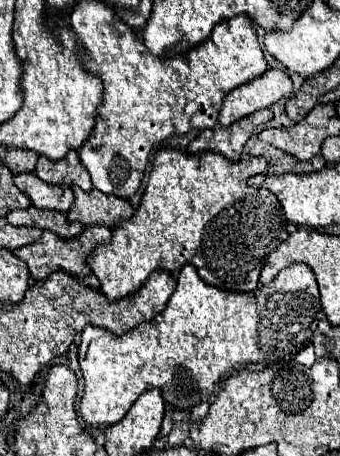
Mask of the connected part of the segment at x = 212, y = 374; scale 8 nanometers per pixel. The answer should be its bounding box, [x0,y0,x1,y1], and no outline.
[79,264,321,426]

